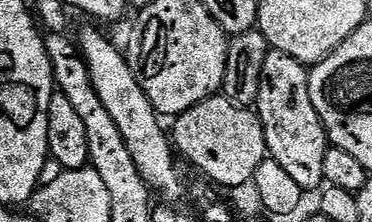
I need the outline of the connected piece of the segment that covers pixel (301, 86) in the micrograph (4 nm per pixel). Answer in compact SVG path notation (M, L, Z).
M271 50L264 61L264 73L260 73L256 110L264 129L269 158L275 159L303 192L317 192L324 183L324 153L328 136L320 121L320 113L316 113L316 105L312 105L307 64Z

